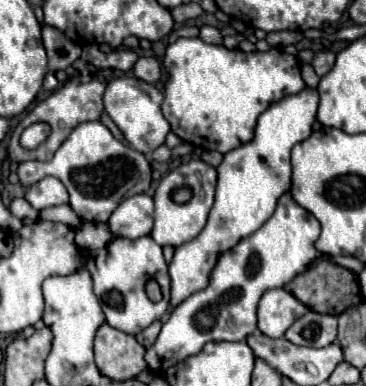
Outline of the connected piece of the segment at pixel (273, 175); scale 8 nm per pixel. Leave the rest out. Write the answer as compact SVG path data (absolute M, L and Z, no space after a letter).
M304 88L298 94L284 96L274 102L260 118L254 132L254 138L248 144L224 154L222 164L218 166L218 186L216 200L208 214L206 228L190 242L174 250L170 262L170 294L172 306L178 306L192 292L204 290L210 282L210 274L218 264L218 258L234 248L244 236L250 236L272 216L276 210L278 198L290 190L290 150L300 140L306 140L312 134L312 124L316 122L318 92L316 88Z

